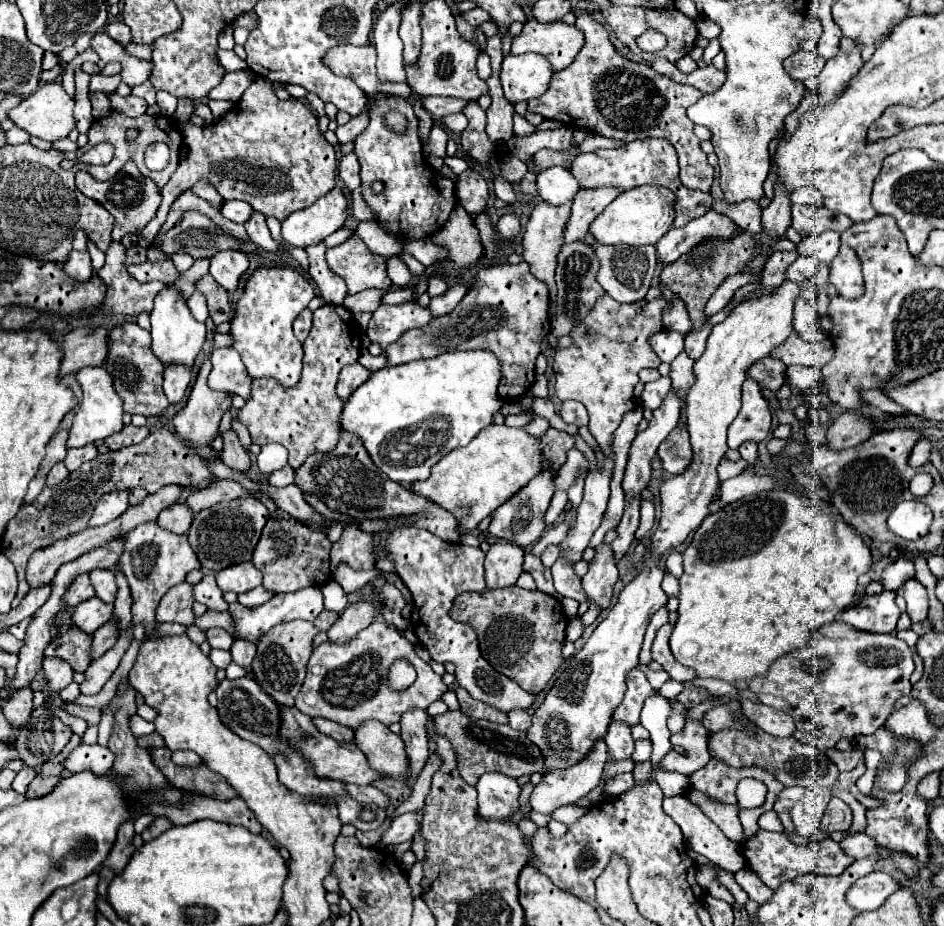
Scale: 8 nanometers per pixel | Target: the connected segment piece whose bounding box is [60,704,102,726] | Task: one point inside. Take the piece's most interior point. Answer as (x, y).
(92, 715)

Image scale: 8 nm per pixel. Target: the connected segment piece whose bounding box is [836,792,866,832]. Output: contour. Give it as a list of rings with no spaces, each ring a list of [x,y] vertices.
[[[836,792],[836,796],[840,800],[844,800],[852,808],[852,812],[854,812],[854,824],[852,824],[850,832],[862,832],[866,828],[866,808],[848,792]]]

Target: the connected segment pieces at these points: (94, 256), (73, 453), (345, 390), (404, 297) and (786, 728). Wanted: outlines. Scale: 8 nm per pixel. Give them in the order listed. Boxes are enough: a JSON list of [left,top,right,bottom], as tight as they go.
[[88,240,105,271],[64,444,98,472],[336,364,370,402],[382,288,412,304],[742,700,794,736]]

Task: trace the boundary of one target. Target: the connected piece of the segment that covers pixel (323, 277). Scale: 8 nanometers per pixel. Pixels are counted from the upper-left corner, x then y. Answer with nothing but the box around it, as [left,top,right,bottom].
[308,244,348,304]

